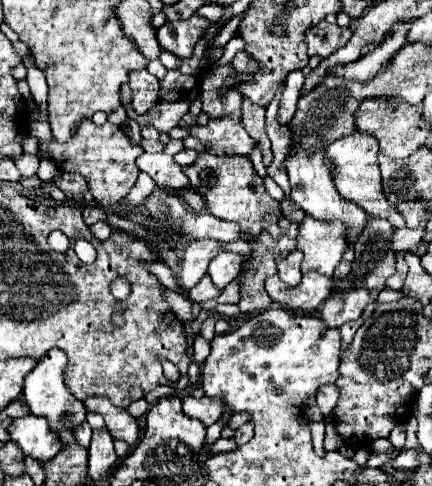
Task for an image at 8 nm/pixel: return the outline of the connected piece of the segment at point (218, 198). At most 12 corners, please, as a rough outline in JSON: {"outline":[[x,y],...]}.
{"outline":[[244,155],[182,167],[218,219],[280,237],[280,201]]}

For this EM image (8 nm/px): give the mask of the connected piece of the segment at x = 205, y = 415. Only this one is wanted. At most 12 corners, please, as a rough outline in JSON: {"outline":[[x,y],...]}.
{"outline":[[184,397],[184,413],[206,427],[226,413],[220,399]]}

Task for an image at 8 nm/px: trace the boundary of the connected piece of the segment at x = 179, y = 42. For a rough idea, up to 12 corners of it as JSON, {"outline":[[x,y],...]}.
{"outline":[[194,15],[168,21],[158,43],[172,55],[192,57],[210,21]]}

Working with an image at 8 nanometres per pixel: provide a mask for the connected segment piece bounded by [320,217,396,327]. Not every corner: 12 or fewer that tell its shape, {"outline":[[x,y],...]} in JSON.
{"outline":[[368,219],[346,279],[320,307],[326,327],[358,319],[394,273],[394,227]]}

